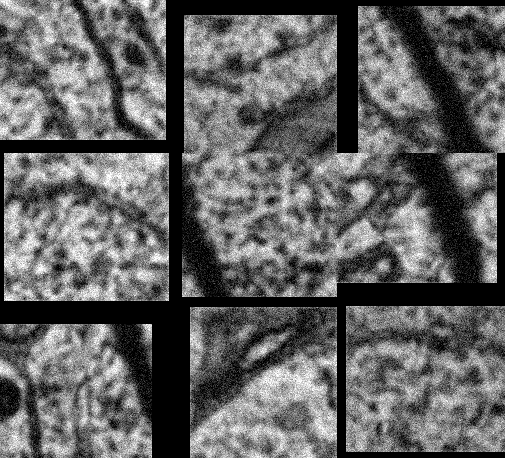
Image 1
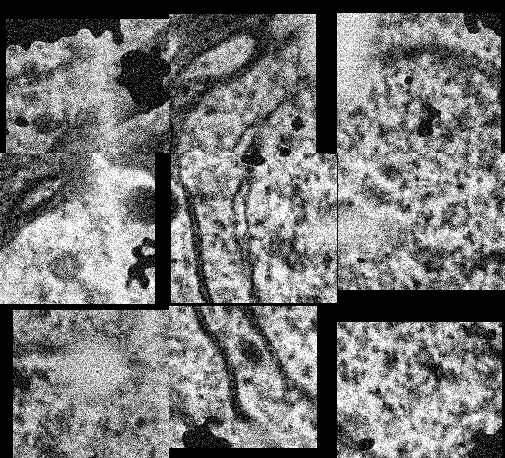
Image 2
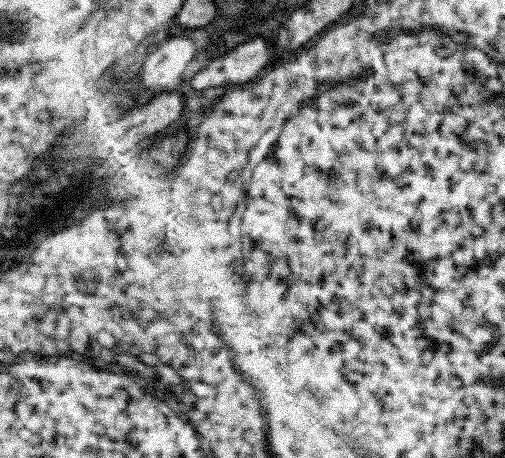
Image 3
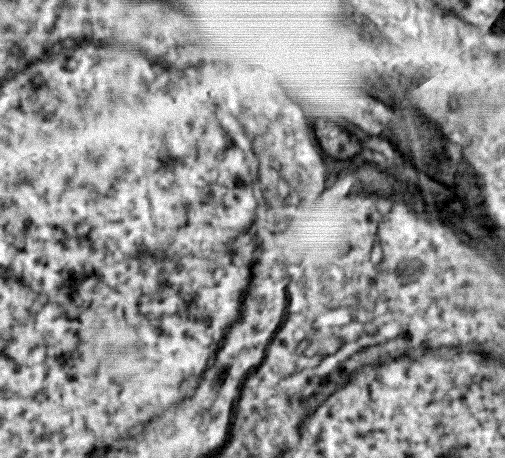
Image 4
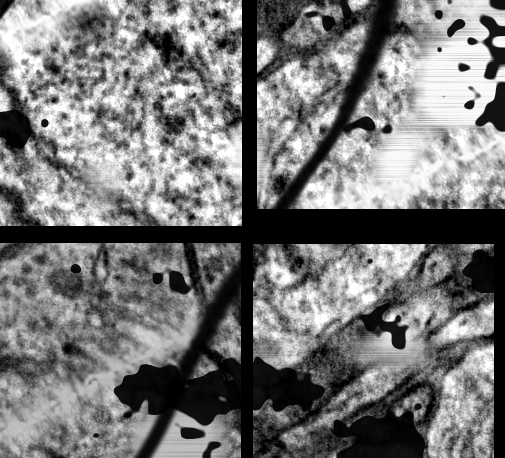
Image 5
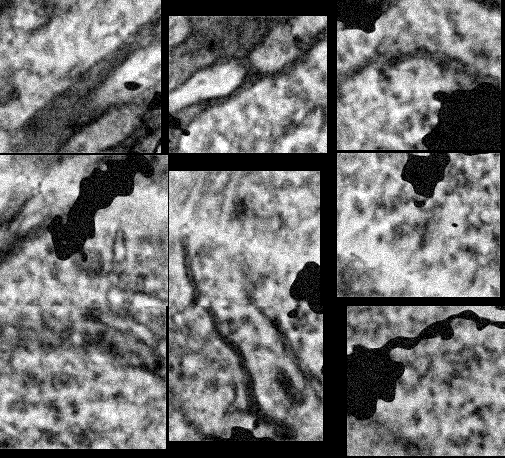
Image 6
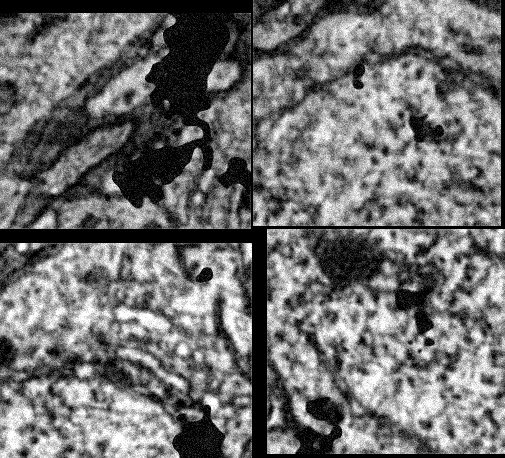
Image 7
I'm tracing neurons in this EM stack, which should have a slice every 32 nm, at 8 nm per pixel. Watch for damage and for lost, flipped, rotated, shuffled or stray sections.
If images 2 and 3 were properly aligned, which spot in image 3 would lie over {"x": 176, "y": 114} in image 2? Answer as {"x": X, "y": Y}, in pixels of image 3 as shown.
{"x": 193, "y": 117}

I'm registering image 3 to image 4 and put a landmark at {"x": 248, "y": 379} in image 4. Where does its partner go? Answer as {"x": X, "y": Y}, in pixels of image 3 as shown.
{"x": 251, "y": 387}

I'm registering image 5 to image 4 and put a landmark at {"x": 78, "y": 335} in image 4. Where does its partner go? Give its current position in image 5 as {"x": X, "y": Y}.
{"x": 160, "y": 99}

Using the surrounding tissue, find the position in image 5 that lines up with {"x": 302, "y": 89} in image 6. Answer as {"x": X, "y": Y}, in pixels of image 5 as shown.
{"x": 335, "y": 71}

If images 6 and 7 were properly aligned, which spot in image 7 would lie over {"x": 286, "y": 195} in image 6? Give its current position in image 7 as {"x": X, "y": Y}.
{"x": 292, "y": 170}

